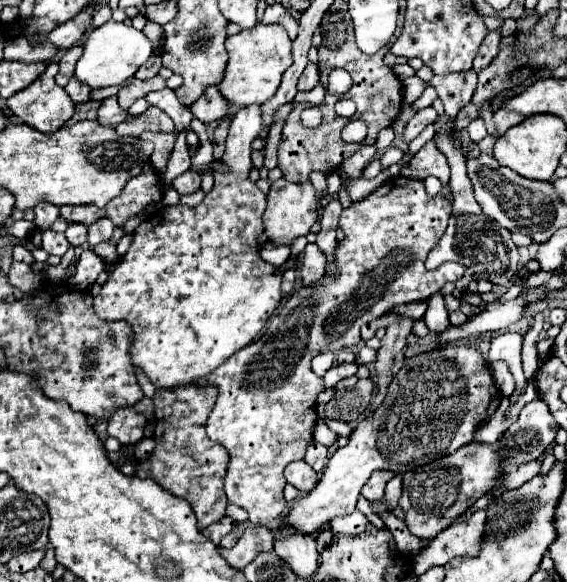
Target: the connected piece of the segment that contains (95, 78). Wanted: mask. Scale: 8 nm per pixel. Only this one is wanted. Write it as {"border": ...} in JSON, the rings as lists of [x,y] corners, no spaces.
{"border":[[[108,21],[90,31],[88,41],[84,45],[84,55],[78,59],[74,75],[92,89],[118,85],[124,79],[132,77],[148,61],[150,55],[152,55],[152,43],[142,31],[134,29],[130,23]]]}

